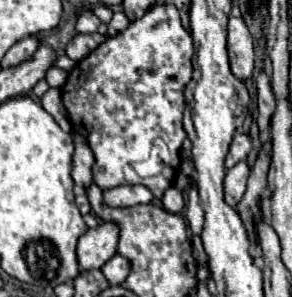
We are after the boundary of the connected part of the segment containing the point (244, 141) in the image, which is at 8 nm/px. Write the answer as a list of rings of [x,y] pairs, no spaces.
[[[234,134],[234,140],[230,144],[230,152],[226,156],[226,168],[232,168],[236,162],[244,160],[248,156],[248,152],[252,150],[252,140],[248,134]]]

